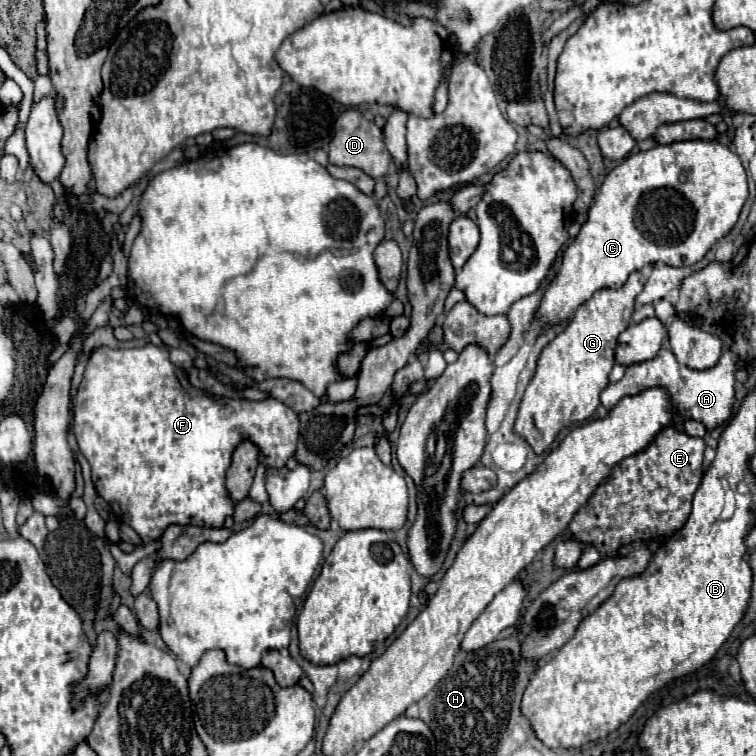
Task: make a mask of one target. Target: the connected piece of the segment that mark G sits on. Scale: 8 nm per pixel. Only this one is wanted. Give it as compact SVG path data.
M640 272L630 274L626 284L618 290L598 290L590 300L586 300L574 312L568 326L550 344L544 346L544 350L538 358L536 374L524 392L524 398L522 398L522 404L518 410L518 418L514 424L514 432L522 440L526 440L536 454L544 454L546 448L550 448L550 444L554 442L554 438L558 436L558 432L562 428L574 424L574 420L588 420L596 412L596 408L600 406L600 392L608 386L608 374L610 374L612 366L616 364L616 360L614 360L616 338L630 324L634 300L640 292L642 292Z

